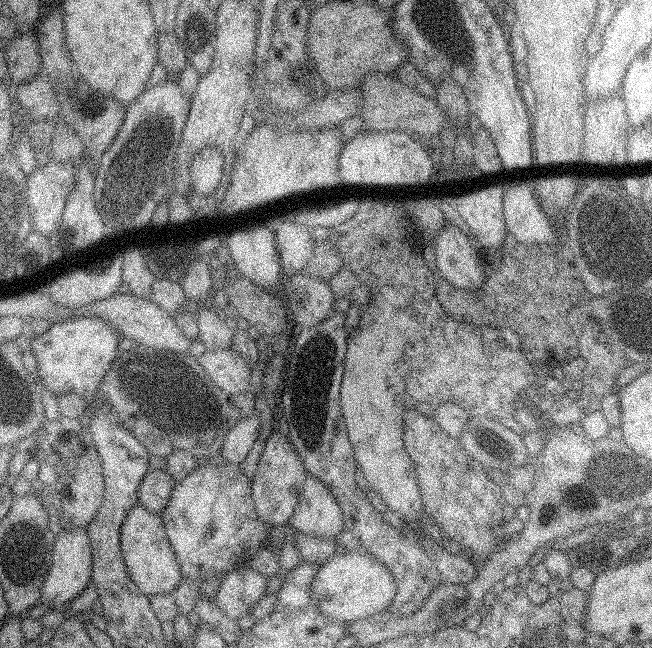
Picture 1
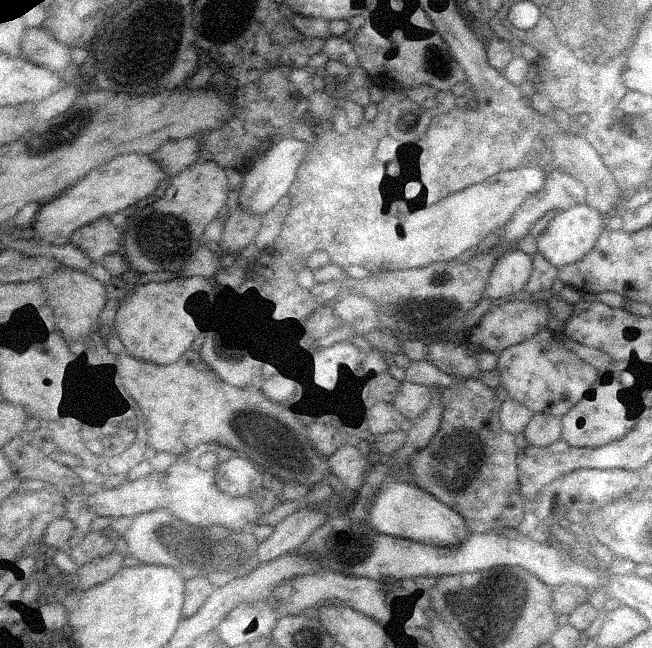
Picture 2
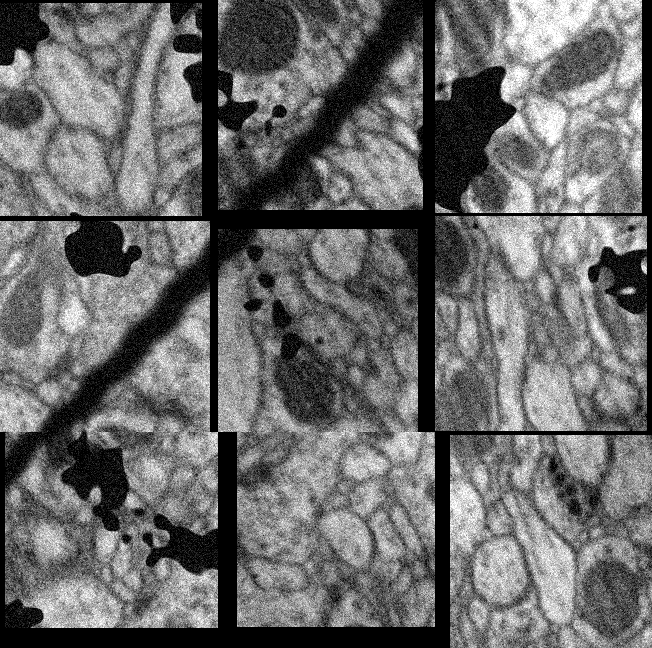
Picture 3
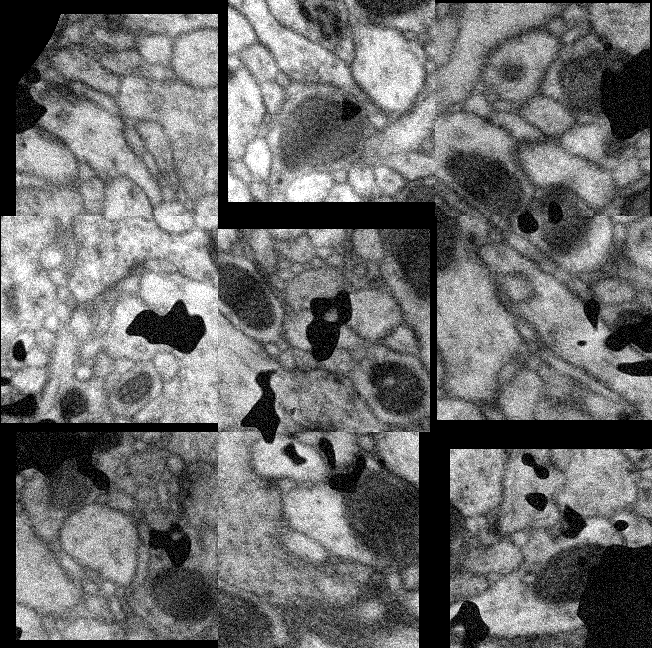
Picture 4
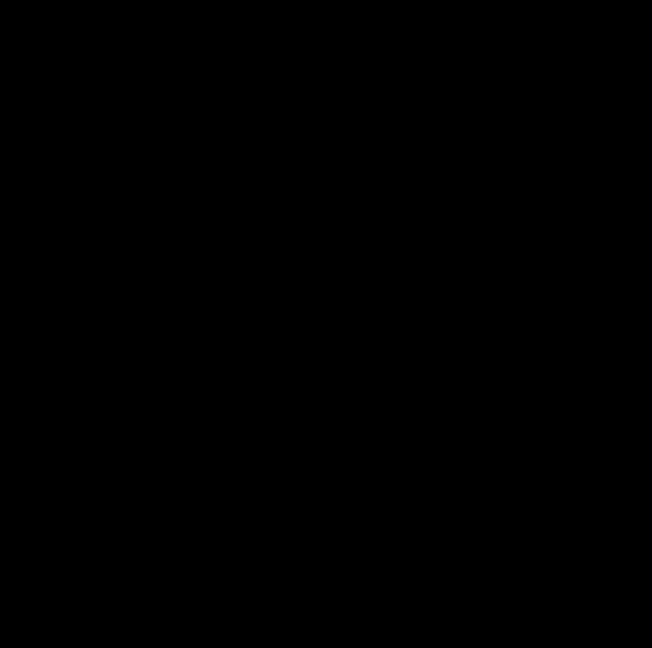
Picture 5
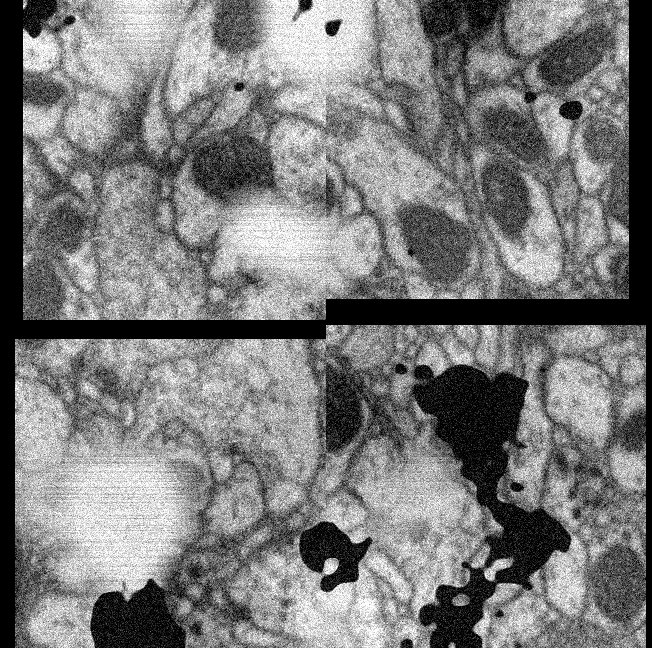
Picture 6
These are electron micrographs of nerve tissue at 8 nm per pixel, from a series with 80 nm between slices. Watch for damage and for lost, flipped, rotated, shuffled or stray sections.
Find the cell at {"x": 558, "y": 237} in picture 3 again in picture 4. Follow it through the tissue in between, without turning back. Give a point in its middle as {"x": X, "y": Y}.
{"x": 552, "y": 120}

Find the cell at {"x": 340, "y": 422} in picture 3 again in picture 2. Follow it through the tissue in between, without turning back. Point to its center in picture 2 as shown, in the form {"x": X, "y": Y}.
{"x": 505, "y": 325}

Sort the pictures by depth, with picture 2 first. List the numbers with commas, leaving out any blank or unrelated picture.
2, 1, 4, 6, 3

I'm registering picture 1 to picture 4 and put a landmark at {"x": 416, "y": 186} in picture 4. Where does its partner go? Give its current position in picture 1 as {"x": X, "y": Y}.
{"x": 156, "y": 273}

